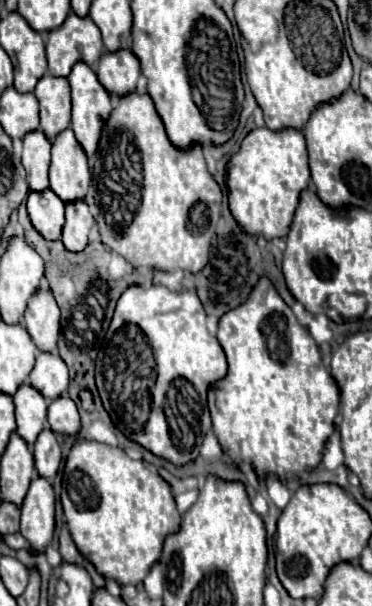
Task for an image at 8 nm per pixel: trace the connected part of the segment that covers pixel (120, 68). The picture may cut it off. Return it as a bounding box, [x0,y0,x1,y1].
[96,50,140,98]

